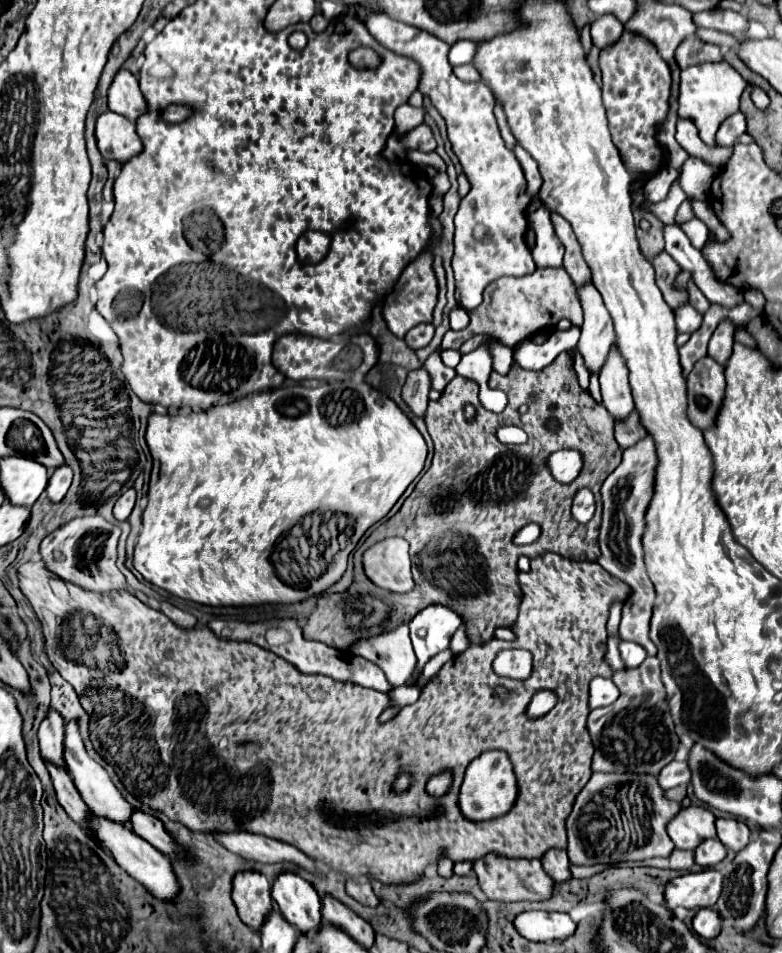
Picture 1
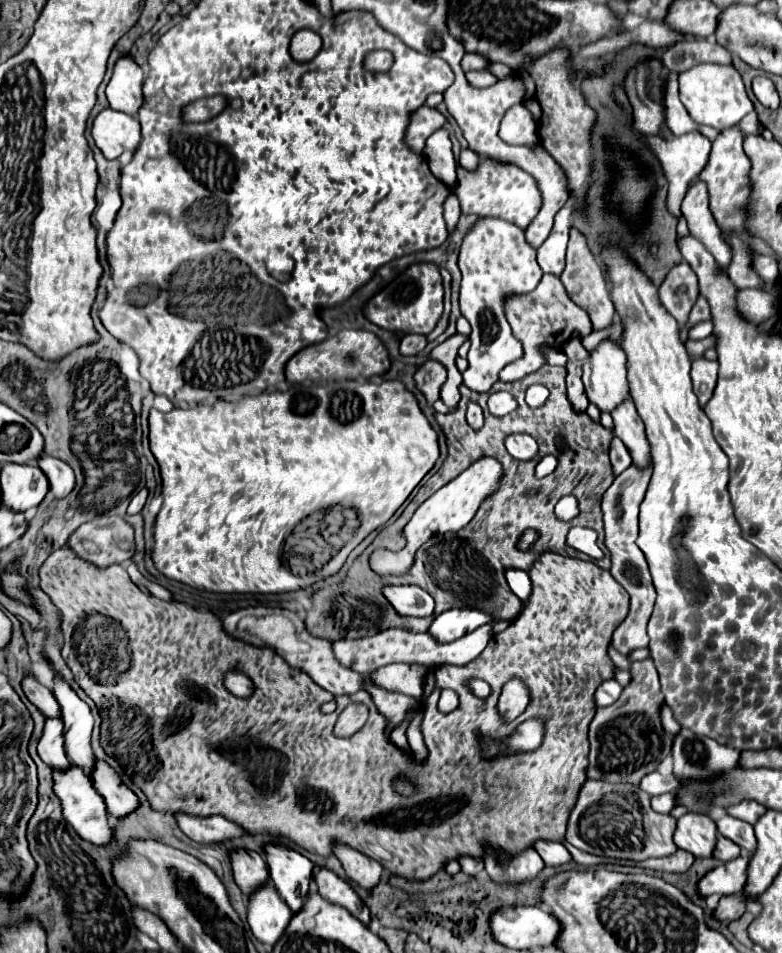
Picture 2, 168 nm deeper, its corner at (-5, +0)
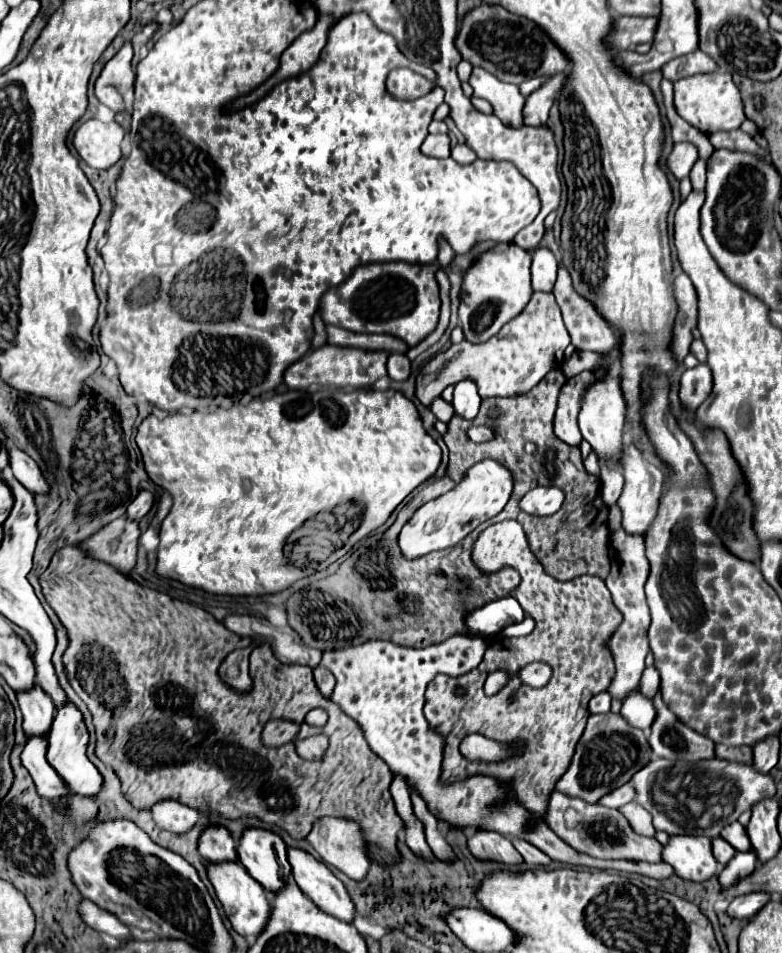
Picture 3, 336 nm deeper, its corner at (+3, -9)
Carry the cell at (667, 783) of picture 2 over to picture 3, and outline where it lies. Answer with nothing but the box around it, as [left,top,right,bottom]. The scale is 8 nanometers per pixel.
[600,783,636,809]

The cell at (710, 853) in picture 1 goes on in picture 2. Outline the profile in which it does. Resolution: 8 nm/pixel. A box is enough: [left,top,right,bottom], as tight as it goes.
[714,834,740,862]

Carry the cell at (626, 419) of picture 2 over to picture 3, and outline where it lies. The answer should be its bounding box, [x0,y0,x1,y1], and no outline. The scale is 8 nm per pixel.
[618,443,664,533]

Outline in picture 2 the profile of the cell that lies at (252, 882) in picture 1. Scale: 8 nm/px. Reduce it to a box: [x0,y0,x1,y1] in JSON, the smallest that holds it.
[228,848,268,892]

